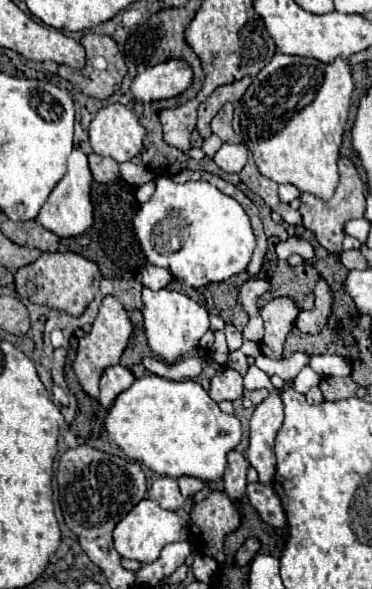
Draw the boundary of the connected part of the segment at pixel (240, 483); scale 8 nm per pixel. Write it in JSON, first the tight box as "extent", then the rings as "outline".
{"extent":[224,450,248,500],"outline":[[[232,450],[228,454],[228,462],[226,462],[226,472],[224,472],[224,492],[236,500],[242,498],[246,492],[246,468],[248,462],[244,460],[244,456],[238,450]]]}

